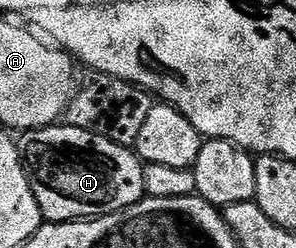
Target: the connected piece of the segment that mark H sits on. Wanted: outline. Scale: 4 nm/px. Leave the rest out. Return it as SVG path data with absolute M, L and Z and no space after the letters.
M54 124L45 126L42 130L26 130L20 135L19 149L29 187L46 223L80 222L118 214L120 210L126 210L146 197L143 184L145 166L136 153L132 149L111 144L103 140L103 136L95 136L83 128Z

